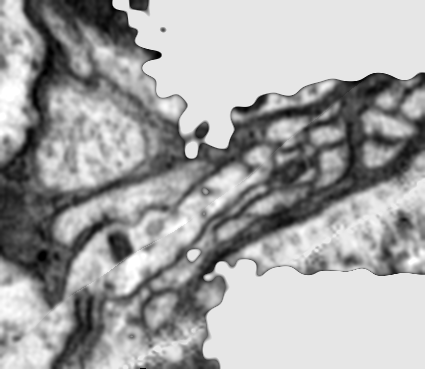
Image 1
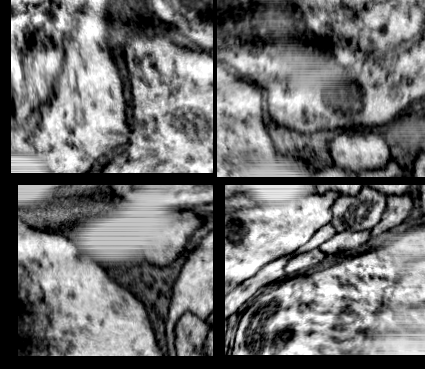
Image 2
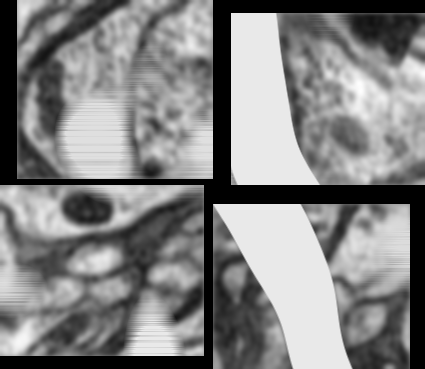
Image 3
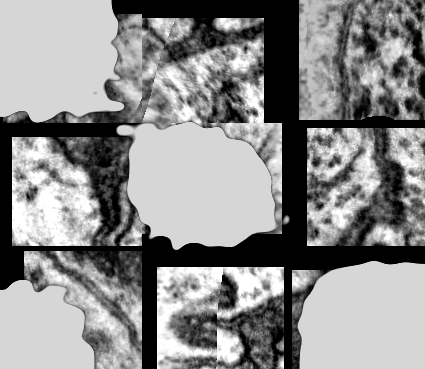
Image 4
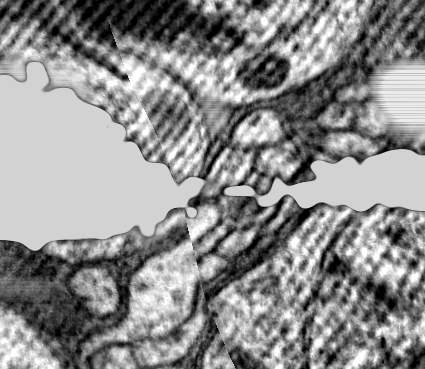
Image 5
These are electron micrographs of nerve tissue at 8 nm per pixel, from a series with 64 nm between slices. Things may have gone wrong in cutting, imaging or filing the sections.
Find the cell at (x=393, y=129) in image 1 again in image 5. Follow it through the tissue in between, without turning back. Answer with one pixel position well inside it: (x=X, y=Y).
(x=349, y=146)

